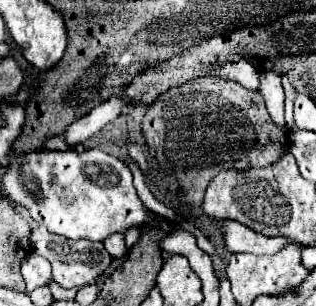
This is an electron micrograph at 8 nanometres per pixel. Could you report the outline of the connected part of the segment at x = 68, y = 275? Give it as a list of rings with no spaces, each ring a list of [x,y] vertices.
[[[33,227],[31,229],[31,247],[35,249],[35,253],[39,253],[41,257],[45,257],[51,265],[53,265],[53,281],[59,283],[65,289],[71,287],[83,287],[89,283],[95,283],[95,279],[99,275],[103,275],[103,271],[109,267],[111,257],[109,253],[103,249],[101,243],[95,241],[87,241],[87,239],[79,239],[79,241],[71,241],[65,237],[59,237],[43,227]]]

